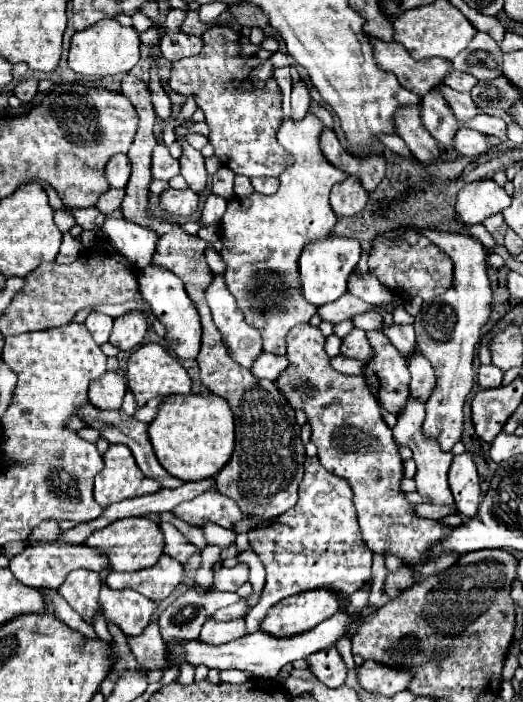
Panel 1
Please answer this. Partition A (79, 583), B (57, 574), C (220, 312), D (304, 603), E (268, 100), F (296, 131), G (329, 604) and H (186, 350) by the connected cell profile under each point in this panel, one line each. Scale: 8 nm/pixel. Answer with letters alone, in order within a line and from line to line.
A
B
C
D G
E
F
H

